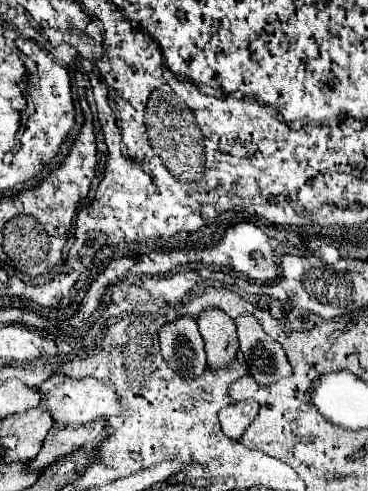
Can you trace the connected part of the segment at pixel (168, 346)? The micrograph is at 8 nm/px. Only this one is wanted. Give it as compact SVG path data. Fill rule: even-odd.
M181 317L159 331L159 345L165 363L183 379L197 379L207 369L203 337L193 317Z

